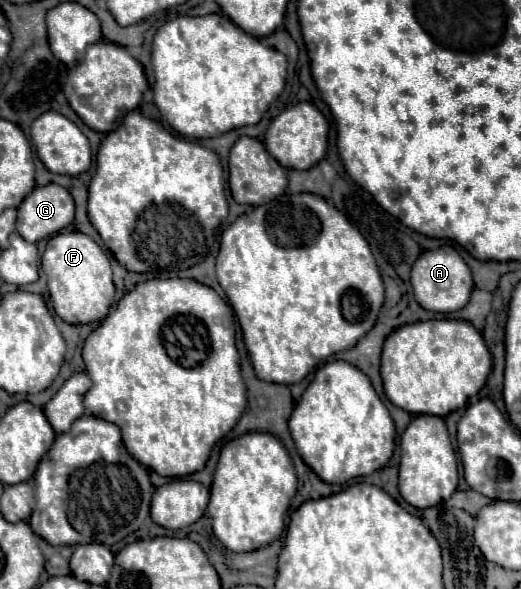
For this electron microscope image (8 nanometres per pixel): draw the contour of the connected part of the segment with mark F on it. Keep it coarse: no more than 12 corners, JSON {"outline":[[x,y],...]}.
{"outline":[[77,230],[55,234],[41,264],[55,314],[107,316],[115,296],[107,254]]}

